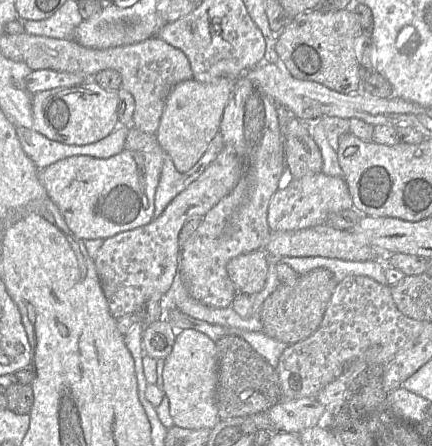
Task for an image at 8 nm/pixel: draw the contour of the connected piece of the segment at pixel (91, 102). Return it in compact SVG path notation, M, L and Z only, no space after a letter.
M93 79L73 87L58 87L32 95L34 129L48 139L67 145L88 145L113 132L119 125L117 91L101 88Z

